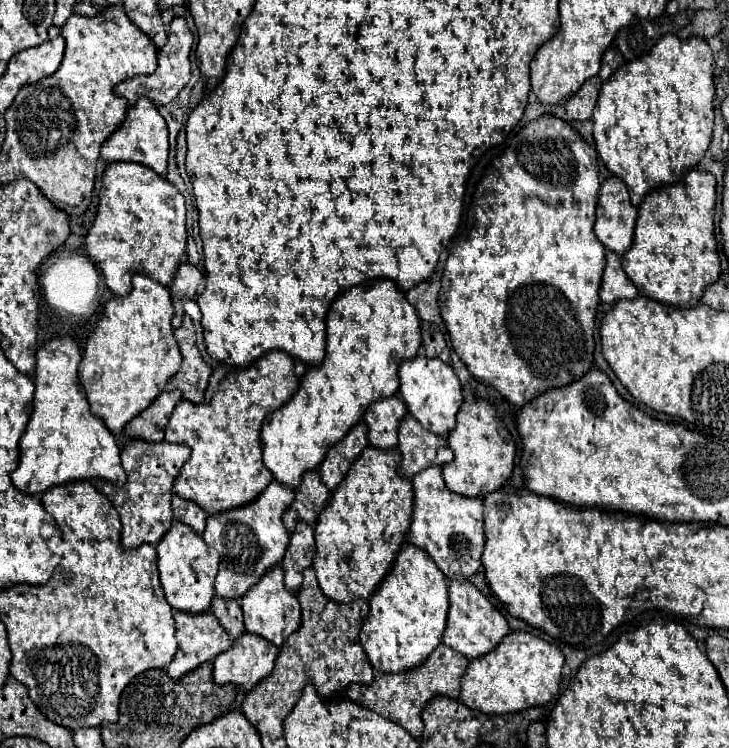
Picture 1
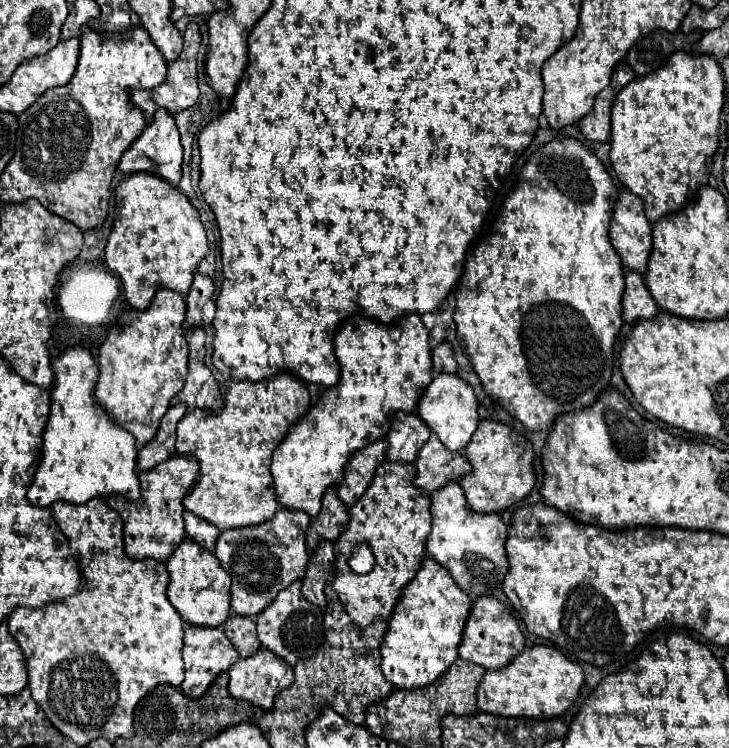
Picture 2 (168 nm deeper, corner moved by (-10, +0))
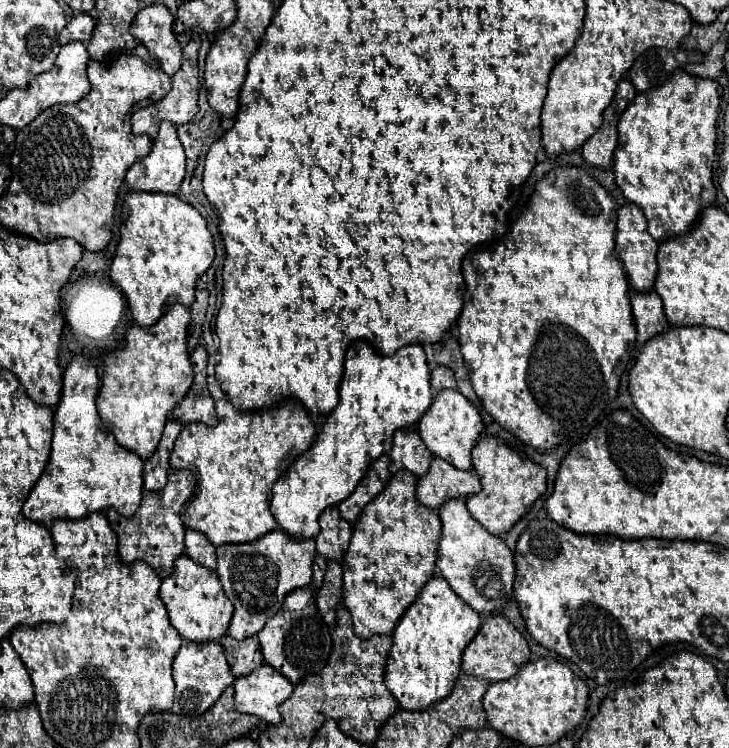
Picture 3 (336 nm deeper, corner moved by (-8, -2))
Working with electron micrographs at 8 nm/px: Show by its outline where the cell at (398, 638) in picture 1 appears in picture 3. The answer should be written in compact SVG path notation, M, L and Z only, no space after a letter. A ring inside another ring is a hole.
M434 575L424 585L418 599L406 609L396 629L392 631L394 645L388 653L384 673L384 683L398 699L402 709L426 709L452 691L454 681L460 675L462 651L472 641L478 627L480 615L470 605L464 605L456 593L452 593L444 577Z

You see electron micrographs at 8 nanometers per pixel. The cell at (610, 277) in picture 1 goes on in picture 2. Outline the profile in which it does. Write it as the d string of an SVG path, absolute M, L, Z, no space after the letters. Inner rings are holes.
M626 271L626 291L624 291L624 321L634 327L642 319L654 319L660 313L660 307L654 303L650 291L646 291L644 277Z

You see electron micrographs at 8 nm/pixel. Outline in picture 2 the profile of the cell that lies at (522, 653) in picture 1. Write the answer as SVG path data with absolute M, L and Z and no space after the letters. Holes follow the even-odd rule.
M526 647L510 665L498 671L486 671L478 685L478 709L500 717L556 719L572 709L580 695L584 673L578 663L566 659L554 647Z

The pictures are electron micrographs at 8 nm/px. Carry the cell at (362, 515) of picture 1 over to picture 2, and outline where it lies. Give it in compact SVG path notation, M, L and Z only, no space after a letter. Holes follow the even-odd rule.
M384 461L364 491L364 495L356 501L354 507L348 509L350 523L344 535L334 543L336 553L336 579L334 591L338 593L346 613L358 625L368 627L374 619L390 619L402 589L426 559L426 539L430 533L430 495L412 485L416 475L414 463L400 463L400 461ZM358 543L368 543L376 563L374 569L366 575L358 575L350 569L348 559L350 551Z

